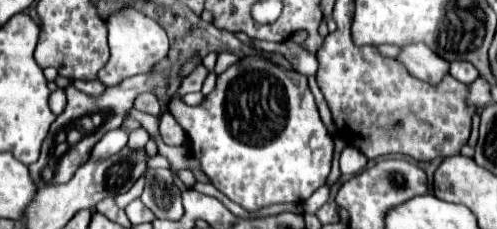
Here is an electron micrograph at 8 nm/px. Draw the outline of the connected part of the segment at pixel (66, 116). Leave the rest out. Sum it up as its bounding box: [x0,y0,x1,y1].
[29,69,169,187]

